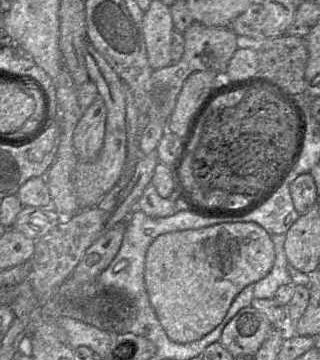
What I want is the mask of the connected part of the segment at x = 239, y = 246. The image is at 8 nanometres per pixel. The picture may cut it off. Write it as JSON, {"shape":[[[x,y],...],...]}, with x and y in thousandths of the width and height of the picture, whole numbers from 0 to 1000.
{"shape":[[[794,617],[547,642],[494,656],[469,681],[453,722],[453,794],[528,942],[581,956],[666,919],[738,822],[775,792],[822,775],[856,725],[847,653]]]}

